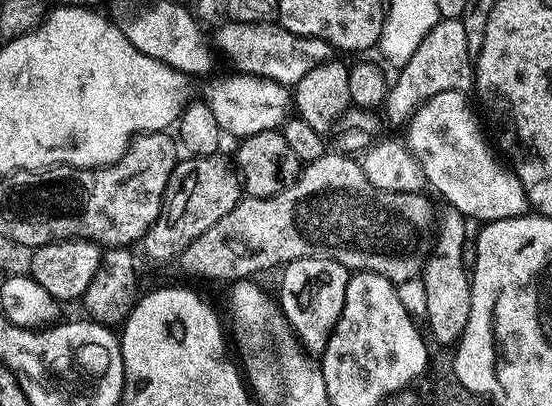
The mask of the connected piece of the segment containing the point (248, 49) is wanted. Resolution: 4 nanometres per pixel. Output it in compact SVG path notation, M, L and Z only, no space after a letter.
M226 21L217 30L217 46L233 61L245 64L243 68L246 73L259 78L270 78L286 88L296 87L297 82L303 80L303 76L307 76L307 72L311 72L311 68L330 61L334 57L332 54L335 54L334 47L323 40L304 38L298 34L292 34L287 32L281 25L270 24L269 22Z

